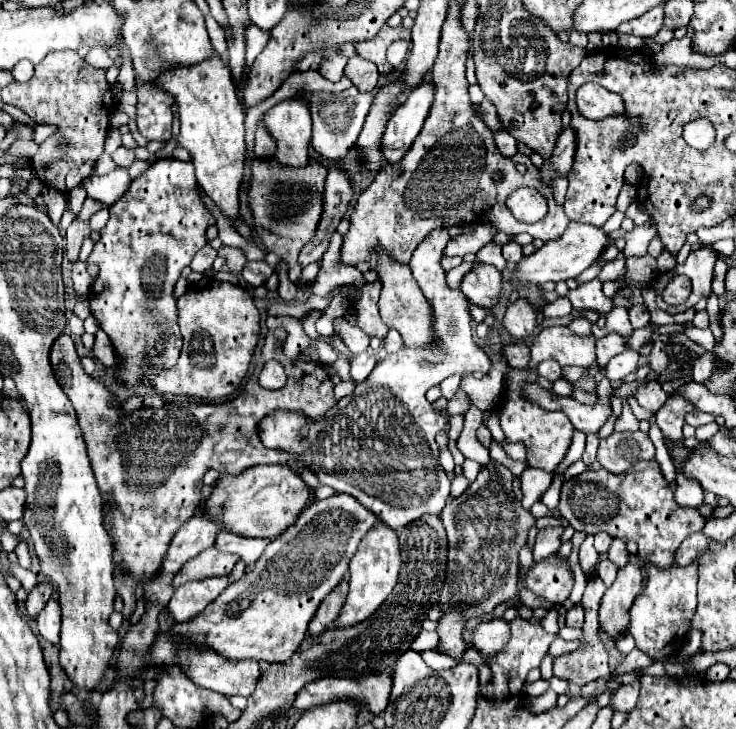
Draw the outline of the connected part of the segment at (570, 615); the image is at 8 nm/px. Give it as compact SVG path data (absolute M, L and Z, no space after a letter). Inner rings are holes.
M580 603L566 611L566 625L568 627L578 627L578 629L584 625L584 609L582 609Z

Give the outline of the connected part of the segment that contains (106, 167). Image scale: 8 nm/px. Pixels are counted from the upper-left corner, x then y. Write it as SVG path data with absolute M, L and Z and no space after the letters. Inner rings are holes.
M104 153L98 161L96 161L96 167L94 167L94 175L106 175L106 173L110 173L112 169L116 167L116 163L112 161L112 157L108 155L108 153Z

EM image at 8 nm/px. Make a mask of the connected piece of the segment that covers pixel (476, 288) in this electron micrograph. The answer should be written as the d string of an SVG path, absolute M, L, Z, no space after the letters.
M478 263L470 273L464 275L460 291L480 307L492 307L498 301L502 275L496 267Z

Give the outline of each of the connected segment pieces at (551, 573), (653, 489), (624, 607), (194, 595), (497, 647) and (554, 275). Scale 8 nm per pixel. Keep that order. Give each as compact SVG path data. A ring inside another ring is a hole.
M548 557L534 563L526 577L526 587L542 599L560 605L568 599L572 589L572 575L566 567L566 561L558 557Z
M654 459L638 461L632 469L618 475L600 469L584 471L582 475L564 481L558 511L580 533L596 535L604 531L624 541L636 541L640 547L638 555L644 561L658 565L658 569L674 565L674 553L680 543L690 533L702 531L706 525L698 509L678 507L674 493Z
M630 555L630 561L618 569L614 583L606 589L600 605L600 627L608 635L616 637L628 629L628 611L642 593L642 565L638 555Z
M202 579L202 581L188 581L186 585L176 587L174 597L168 603L170 615L178 621L190 621L198 617L228 585L228 579Z
M496 617L492 621L478 623L474 629L466 629L462 637L482 655L482 661L488 665L496 653L506 647L506 641L510 641L510 623L504 617Z
M570 221L570 225L566 227L566 231L562 233L562 237L558 241L550 241L544 243L542 249L536 249L532 255L524 255L516 269L512 271L510 277L510 285L512 287L526 287L526 285L540 285L546 281L566 281L566 279L576 279L584 269L588 269L598 257L600 253L610 245L608 235L592 225L582 225L576 221Z

